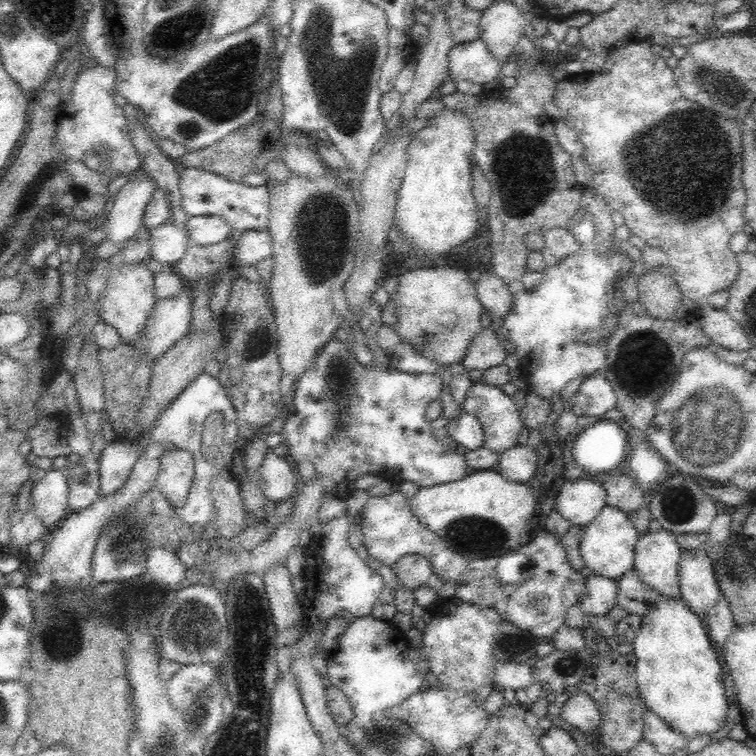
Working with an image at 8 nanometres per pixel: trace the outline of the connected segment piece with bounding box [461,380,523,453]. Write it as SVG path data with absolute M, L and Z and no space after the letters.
M482 380L473 382L461 407L463 412L475 416L481 422L484 431L483 446L489 447L495 453L501 453L517 443L516 438L518 438L520 428L523 426L520 418L520 408L501 387L486 384Z

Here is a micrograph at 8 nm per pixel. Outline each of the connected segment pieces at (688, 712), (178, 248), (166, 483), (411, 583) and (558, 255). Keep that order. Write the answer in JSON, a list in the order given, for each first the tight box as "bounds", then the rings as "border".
[{"bounds":[632,598,729,740],"border":[[[680,598],[658,601],[656,604],[650,604],[648,610],[640,626],[635,629],[636,636],[632,642],[633,653],[636,656],[635,674],[640,699],[648,711],[688,740],[699,735],[720,736],[721,731],[729,726],[726,722],[728,698],[724,687],[726,669],[716,653],[716,645],[710,640],[704,619],[690,610]]]},{"bounds":[148,221,190,268],"border":[[[172,221],[156,229],[148,230],[150,234],[150,259],[173,268],[184,256],[190,242],[186,228],[174,226]]]},{"bounds":[155,448,194,510],"border":[[[174,448],[160,458],[155,486],[168,502],[179,510],[186,504],[186,498],[193,488],[194,472],[193,454],[187,450]]]},{"bounds":[392,554,432,590],"border":[[[406,554],[397,560],[392,566],[401,586],[410,590],[416,590],[426,585],[432,572],[432,563],[419,554]]]},{"bounds":[541,228,580,267],"border":[[[556,228],[545,231],[543,240],[545,243],[544,252],[541,254],[546,267],[555,266],[562,262],[562,260],[570,258],[580,248],[580,244],[572,235],[571,230],[567,229]]]}]

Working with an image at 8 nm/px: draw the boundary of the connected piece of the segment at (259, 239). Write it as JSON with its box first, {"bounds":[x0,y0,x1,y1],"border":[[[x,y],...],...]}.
{"bounds":[232,230,272,270],"border":[[[250,230],[242,233],[236,246],[233,246],[234,256],[232,261],[237,265],[243,265],[249,270],[252,266],[271,258],[272,240],[268,230]]]}

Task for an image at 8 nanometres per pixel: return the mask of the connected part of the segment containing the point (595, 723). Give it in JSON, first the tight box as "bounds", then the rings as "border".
{"bounds":[561,693,600,743],"border":[[[574,693],[564,704],[561,713],[562,719],[583,731],[596,743],[596,728],[600,726],[600,710],[592,697],[585,693]]]}

